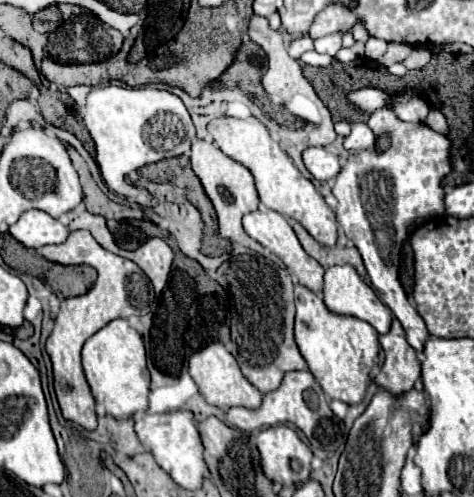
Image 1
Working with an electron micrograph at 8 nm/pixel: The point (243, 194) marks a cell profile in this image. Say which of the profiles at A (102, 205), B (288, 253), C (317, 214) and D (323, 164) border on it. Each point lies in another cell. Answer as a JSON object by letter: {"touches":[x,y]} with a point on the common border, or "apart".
{"A":"apart","B":{"touches":[245,229]},"C":{"touches":[247,168]},"D":"apart"}

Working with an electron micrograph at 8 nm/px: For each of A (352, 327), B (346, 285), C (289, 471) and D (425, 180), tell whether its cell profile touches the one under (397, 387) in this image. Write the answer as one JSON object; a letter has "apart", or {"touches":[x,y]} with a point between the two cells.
{"A":{"touches":[379,343]},"B":{"touches":[389,327]},"C":"apart","D":{"touches":[406,336]}}

